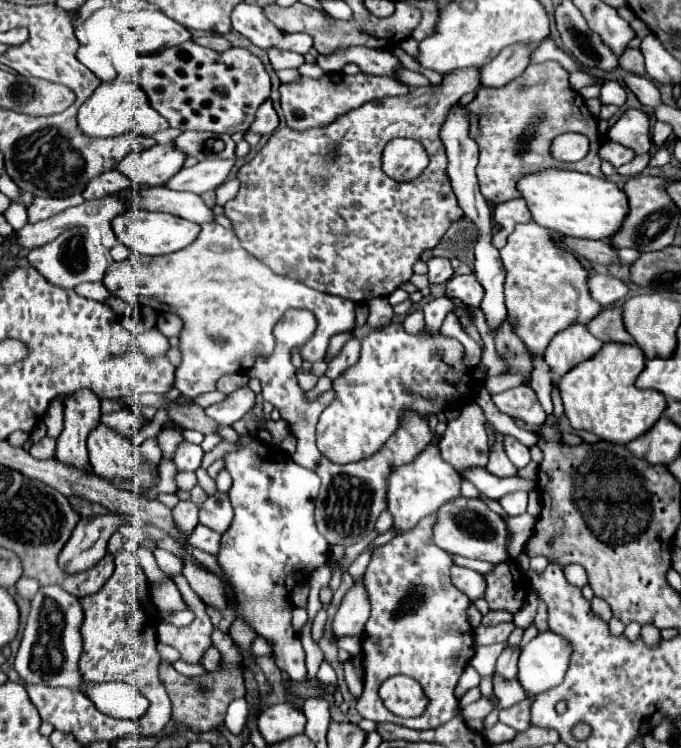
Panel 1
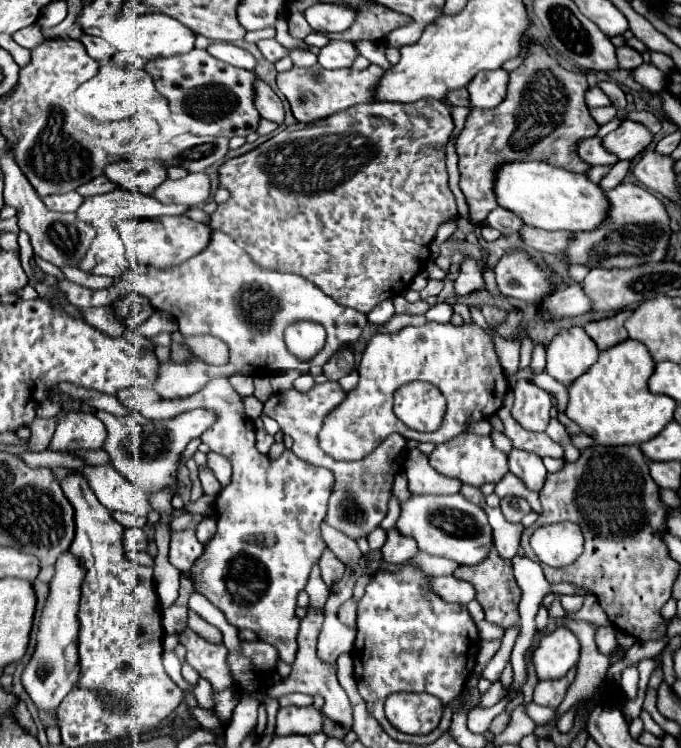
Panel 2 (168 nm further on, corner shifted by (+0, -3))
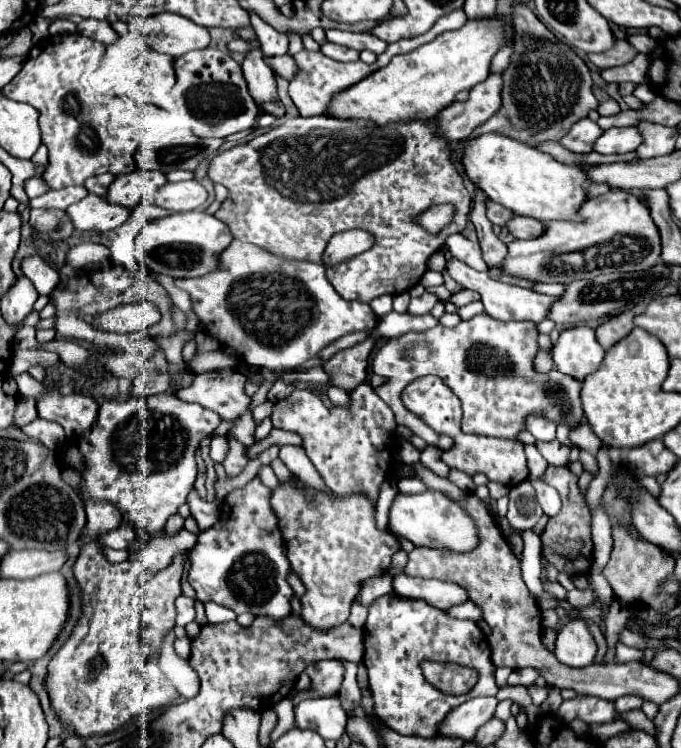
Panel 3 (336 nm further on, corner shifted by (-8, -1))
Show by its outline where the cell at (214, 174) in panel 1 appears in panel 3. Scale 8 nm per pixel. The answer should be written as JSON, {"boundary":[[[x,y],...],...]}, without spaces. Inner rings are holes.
{"boundary":[[[198,180],[190,182],[168,182],[154,196],[154,204],[172,212],[188,212],[202,206],[208,198],[206,188]]]}

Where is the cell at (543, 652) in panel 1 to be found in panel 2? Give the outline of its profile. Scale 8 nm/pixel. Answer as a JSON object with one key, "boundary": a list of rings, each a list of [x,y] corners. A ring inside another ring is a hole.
{"boundary":[[[556,628],[552,634],[540,640],[534,652],[534,664],[540,680],[556,680],[566,676],[576,666],[580,656],[580,642],[568,628]]]}

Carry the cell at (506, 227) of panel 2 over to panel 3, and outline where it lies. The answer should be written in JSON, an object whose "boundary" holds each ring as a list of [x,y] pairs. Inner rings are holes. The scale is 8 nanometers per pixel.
{"boundary":[[[488,202],[488,218],[492,224],[498,224],[498,226],[506,226],[508,220],[514,218],[514,214],[510,210],[506,210],[504,206],[496,204],[496,202]]]}

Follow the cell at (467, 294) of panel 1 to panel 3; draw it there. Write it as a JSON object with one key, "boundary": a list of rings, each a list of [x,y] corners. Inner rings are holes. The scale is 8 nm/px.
{"boundary":[[[450,234],[446,238],[446,246],[448,246],[450,254],[456,260],[462,260],[464,264],[468,264],[470,268],[480,270],[480,272],[486,272],[488,270],[484,258],[482,258],[482,250],[480,250],[478,242],[472,242],[470,238],[466,238],[462,234]]]}

